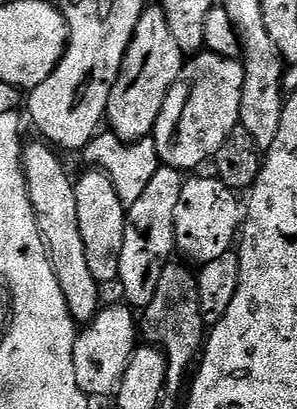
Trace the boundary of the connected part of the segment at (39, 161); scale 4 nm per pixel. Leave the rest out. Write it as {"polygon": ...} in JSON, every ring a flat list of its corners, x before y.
{"polygon":[[28,141,23,148,23,171,29,188,29,200,33,204,43,242,47,245,47,255,53,264,57,284,61,284,61,292,65,292,69,312,76,323,86,324,92,322,101,309,101,284,95,279,93,272,89,272,89,263,85,257,81,224,77,220,75,182,67,175,62,160,58,158,60,155,46,141,34,141]]}

